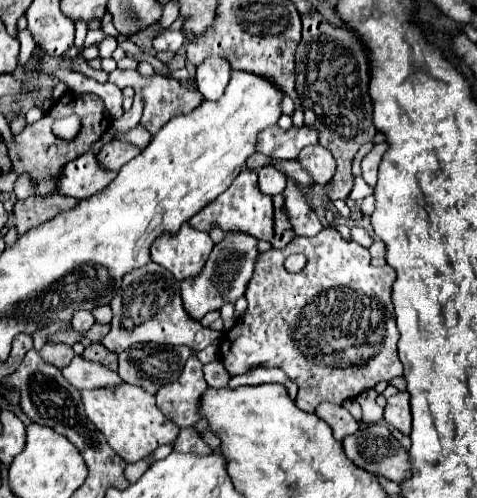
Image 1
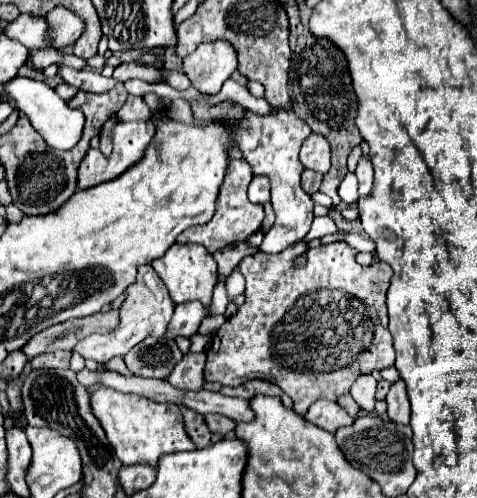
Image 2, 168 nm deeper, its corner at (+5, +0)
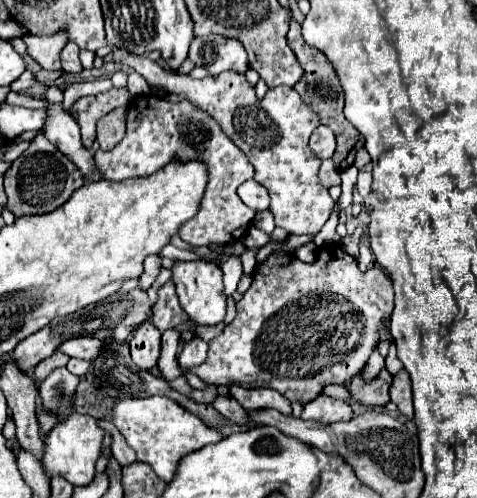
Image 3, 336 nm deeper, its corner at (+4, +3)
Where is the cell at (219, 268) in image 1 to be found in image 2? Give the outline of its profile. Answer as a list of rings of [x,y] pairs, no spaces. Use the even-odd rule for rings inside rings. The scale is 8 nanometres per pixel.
[[[188,301],[188,305],[176,305],[172,321],[168,323],[166,329],[166,339],[176,339],[176,337],[190,337],[198,331],[200,321],[204,319],[204,307],[198,301]]]

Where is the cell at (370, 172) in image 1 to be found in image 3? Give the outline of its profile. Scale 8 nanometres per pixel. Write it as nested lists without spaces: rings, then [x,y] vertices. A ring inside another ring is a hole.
[[[361,170],[359,172],[359,178],[357,178],[357,192],[361,194],[361,196],[367,196],[369,192],[371,192],[371,172],[365,172],[365,170]]]

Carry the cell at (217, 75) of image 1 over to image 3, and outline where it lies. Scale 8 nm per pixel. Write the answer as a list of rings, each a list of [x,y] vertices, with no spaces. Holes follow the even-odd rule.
[[[225,36],[195,38],[189,46],[189,60],[195,66],[203,66],[211,76],[217,76],[225,70],[243,74],[249,68],[241,42]]]

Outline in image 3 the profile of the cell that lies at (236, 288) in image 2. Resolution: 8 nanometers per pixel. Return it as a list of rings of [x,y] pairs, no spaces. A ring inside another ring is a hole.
[[[247,250],[247,252],[241,256],[241,264],[243,264],[243,274],[245,274],[245,276],[253,274],[255,264],[257,264],[257,260],[255,260],[255,250]]]

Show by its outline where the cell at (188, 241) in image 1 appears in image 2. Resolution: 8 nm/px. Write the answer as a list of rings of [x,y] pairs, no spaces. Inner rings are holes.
[[[174,243],[164,257],[154,259],[150,263],[154,271],[160,275],[160,279],[166,283],[170,297],[176,305],[186,301],[200,301],[208,313],[208,307],[212,303],[212,291],[218,283],[218,265],[212,255],[208,255],[206,249],[200,249],[200,245],[178,245]]]

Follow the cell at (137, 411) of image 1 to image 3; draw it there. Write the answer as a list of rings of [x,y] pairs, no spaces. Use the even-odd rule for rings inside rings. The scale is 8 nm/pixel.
[[[149,396],[149,398],[115,398],[115,404],[111,408],[111,420],[123,434],[125,442],[135,450],[139,462],[147,462],[155,474],[169,482],[175,474],[175,468],[179,460],[211,442],[219,442],[223,436],[205,426],[197,416],[189,414],[185,408],[181,408],[175,400],[165,396]]]

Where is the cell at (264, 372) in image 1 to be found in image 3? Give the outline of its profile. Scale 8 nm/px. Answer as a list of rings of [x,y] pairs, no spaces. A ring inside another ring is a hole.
[[[231,386],[229,394],[245,406],[245,410],[261,410],[261,408],[275,408],[283,414],[291,414],[291,402],[287,398],[281,398],[277,390],[249,390],[241,386]]]

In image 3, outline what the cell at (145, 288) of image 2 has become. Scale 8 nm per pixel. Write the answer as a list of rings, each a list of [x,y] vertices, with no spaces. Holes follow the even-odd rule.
[[[79,336],[79,338],[71,338],[67,342],[61,344],[61,352],[65,352],[67,356],[75,356],[75,358],[83,358],[83,360],[89,360],[93,362],[93,358],[97,358],[101,346],[109,342],[109,340],[99,340],[99,338],[85,338],[85,336]]]

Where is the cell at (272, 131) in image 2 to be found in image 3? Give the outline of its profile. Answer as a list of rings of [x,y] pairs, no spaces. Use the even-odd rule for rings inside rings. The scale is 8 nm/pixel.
[[[113,48],[113,58],[135,68],[151,86],[163,88],[169,94],[183,96],[193,106],[205,110],[221,126],[221,130],[225,130],[227,138],[247,154],[249,162],[255,168],[255,180],[269,190],[269,210],[275,216],[275,226],[285,228],[289,234],[317,234],[323,228],[335,202],[329,196],[327,188],[319,184],[317,170],[321,166],[321,160],[313,158],[307,146],[311,132],[319,126],[319,120],[317,114],[309,106],[305,106],[305,102],[293,88],[277,86],[265,94],[267,100],[263,98],[259,102],[251,84],[243,74],[237,72],[193,80],[187,74],[163,70],[157,62],[145,56],[129,54],[121,48]]]

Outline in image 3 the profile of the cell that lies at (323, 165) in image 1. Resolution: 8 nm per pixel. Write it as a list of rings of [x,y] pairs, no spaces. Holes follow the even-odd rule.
[[[317,126],[315,132],[311,134],[309,148],[313,150],[313,154],[317,158],[329,160],[333,156],[333,152],[335,152],[335,134],[327,126]]]

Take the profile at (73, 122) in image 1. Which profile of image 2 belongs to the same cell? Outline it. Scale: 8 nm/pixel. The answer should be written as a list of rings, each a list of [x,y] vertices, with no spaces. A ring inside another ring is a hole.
[[[16,77],[10,83],[6,83],[6,93],[14,99],[18,111],[22,111],[32,127],[42,135],[42,139],[52,147],[52,149],[72,149],[82,135],[84,127],[84,113],[78,109],[70,109],[66,101],[62,101],[56,91],[46,85],[44,81],[34,81],[28,77]]]

